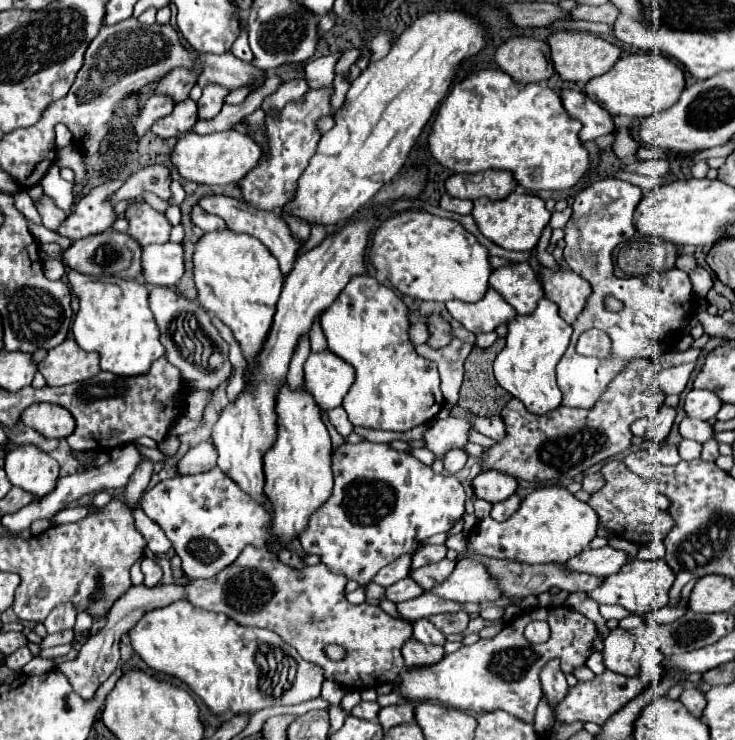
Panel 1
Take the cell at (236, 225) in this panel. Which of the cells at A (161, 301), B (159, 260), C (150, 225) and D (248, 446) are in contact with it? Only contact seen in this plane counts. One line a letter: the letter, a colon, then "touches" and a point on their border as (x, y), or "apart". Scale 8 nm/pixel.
A: apart
B: apart
C: apart
D: touches (292, 267)

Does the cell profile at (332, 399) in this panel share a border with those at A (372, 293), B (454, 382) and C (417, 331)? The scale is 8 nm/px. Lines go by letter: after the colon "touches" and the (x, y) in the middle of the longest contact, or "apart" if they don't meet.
A: touches (351, 366)
B: apart
C: apart

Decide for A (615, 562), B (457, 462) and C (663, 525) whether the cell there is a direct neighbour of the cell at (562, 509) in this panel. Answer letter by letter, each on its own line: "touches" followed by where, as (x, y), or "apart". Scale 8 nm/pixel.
A: touches (575, 555)
B: apart
C: touches (594, 511)

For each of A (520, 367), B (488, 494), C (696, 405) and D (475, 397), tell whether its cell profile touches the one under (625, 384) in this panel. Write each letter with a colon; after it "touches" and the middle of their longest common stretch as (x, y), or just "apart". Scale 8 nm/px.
A: touches (534, 412)
B: touches (502, 472)
C: apart
D: touches (505, 405)

